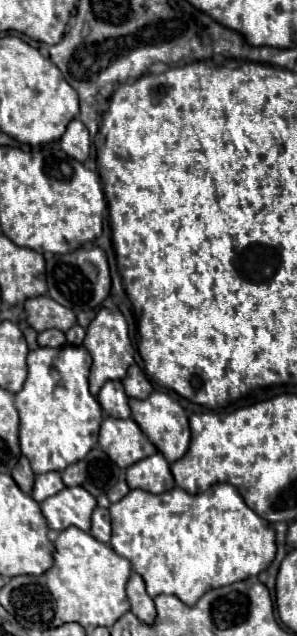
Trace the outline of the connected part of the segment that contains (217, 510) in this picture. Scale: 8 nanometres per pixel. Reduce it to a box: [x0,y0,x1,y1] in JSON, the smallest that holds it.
[110,484,276,604]

